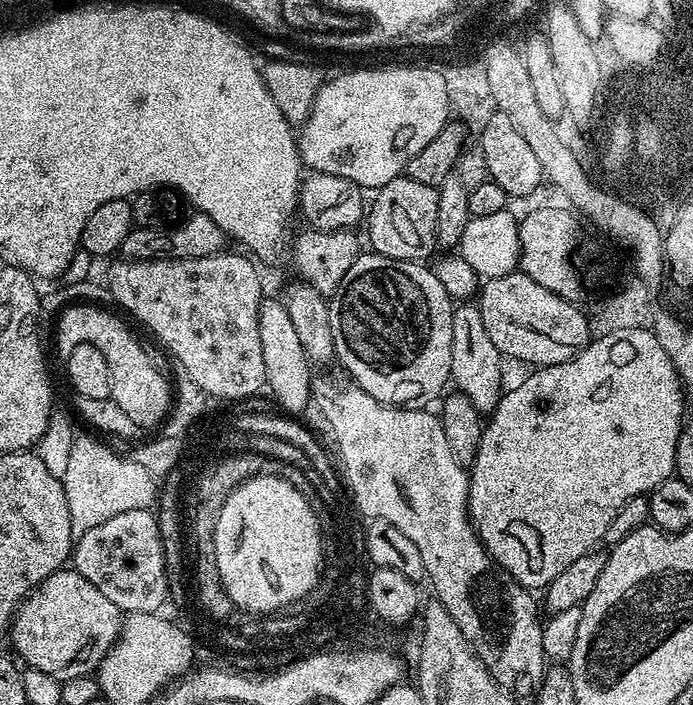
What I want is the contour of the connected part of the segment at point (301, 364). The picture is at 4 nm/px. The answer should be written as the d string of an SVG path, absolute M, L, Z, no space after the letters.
M265 299L261 303L260 313L258 314L258 330L262 338L262 362L266 362L267 391L272 391L273 398L285 408L281 408L285 413L300 414L296 412L302 411L307 406L308 400L313 399L312 381L314 371L312 372L313 365L309 361L306 350L302 350L302 342L298 342L298 334L294 331L294 322L290 322L288 305L283 299Z

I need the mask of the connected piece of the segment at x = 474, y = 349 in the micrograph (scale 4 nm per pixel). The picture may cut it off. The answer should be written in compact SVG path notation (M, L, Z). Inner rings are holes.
M460 302L452 310L452 341L450 342L451 379L455 387L481 414L495 412L505 387L500 377L502 357L498 346L490 342L490 334L486 334L486 326L482 326L482 314L479 307L472 302Z

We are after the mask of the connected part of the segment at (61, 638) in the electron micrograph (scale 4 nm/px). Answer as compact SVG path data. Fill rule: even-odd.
M65 566L43 580L16 609L10 648L21 661L25 660L27 667L42 670L63 682L95 673L120 637L121 627L120 608L98 586L86 582L74 567Z

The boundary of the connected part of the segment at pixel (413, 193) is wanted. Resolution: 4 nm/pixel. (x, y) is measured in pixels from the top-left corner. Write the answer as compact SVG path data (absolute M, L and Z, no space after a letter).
M407 174L395 176L386 186L382 186L371 197L370 207L366 212L366 225L368 224L368 240L371 251L379 256L394 258L395 260L427 261L432 251L437 251L436 223L438 222L438 191L430 186L422 186L422 182L414 182Z

